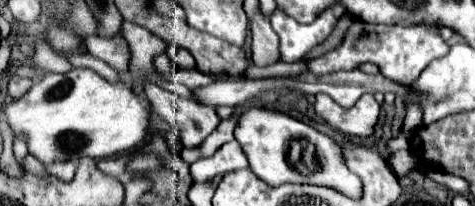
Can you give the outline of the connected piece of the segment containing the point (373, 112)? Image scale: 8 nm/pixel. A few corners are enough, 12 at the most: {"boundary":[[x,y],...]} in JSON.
{"boundary":[[327,94],[317,112],[339,132],[369,136],[379,116],[373,94],[343,110]]}

